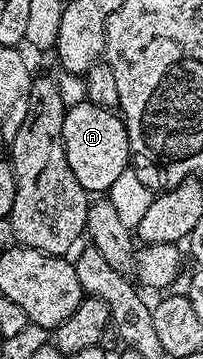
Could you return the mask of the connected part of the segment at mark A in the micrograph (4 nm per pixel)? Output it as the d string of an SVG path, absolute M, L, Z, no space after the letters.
M87 99L68 107L63 141L65 158L69 158L69 170L73 170L77 182L81 182L81 186L89 194L110 193L113 182L117 182L117 178L128 171L133 160L122 115L118 111L94 105Z

